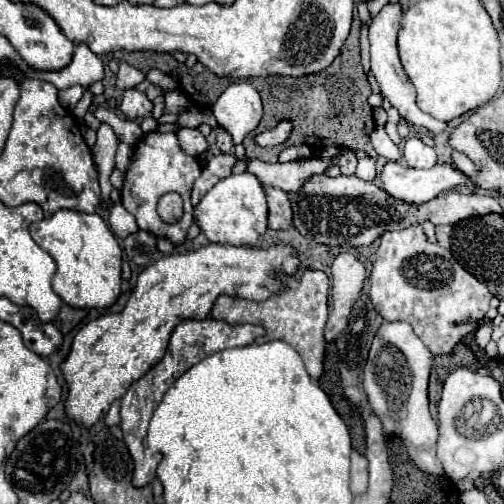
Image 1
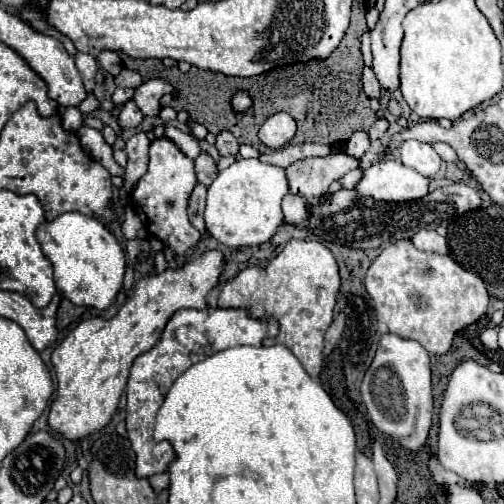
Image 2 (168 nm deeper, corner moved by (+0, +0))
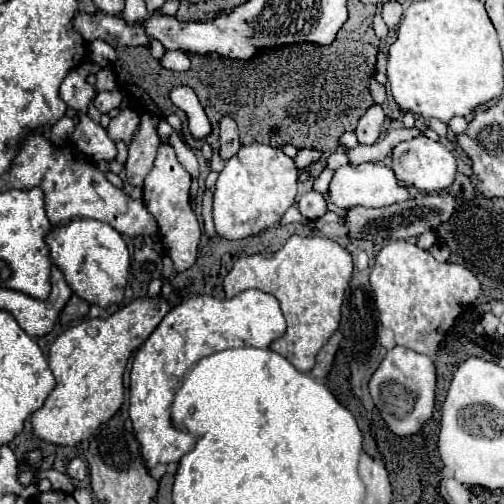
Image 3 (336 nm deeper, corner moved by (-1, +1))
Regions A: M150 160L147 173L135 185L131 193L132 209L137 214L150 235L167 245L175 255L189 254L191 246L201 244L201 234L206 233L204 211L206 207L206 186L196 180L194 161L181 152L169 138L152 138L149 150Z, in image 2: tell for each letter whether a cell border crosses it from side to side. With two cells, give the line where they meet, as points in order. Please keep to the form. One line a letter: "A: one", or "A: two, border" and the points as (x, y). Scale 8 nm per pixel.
A: two, border (198, 183), (192, 189), (189, 196), (187, 216), (190, 223), (202, 232)

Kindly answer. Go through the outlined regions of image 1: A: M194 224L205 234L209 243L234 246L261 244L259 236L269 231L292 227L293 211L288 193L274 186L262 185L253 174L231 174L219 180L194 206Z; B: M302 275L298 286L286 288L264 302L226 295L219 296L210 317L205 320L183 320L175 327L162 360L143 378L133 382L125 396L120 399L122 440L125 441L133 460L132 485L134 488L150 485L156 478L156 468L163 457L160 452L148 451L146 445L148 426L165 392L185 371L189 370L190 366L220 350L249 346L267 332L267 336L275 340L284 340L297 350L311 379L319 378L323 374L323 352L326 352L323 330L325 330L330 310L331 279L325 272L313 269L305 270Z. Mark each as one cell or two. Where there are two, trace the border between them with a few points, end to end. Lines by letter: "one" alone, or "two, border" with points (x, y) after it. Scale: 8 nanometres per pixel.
A: two, border (262, 185), (267, 208), (265, 214), (267, 230)
B: two, border (210, 317), (222, 319), (229, 324), (259, 324), (265, 331)

